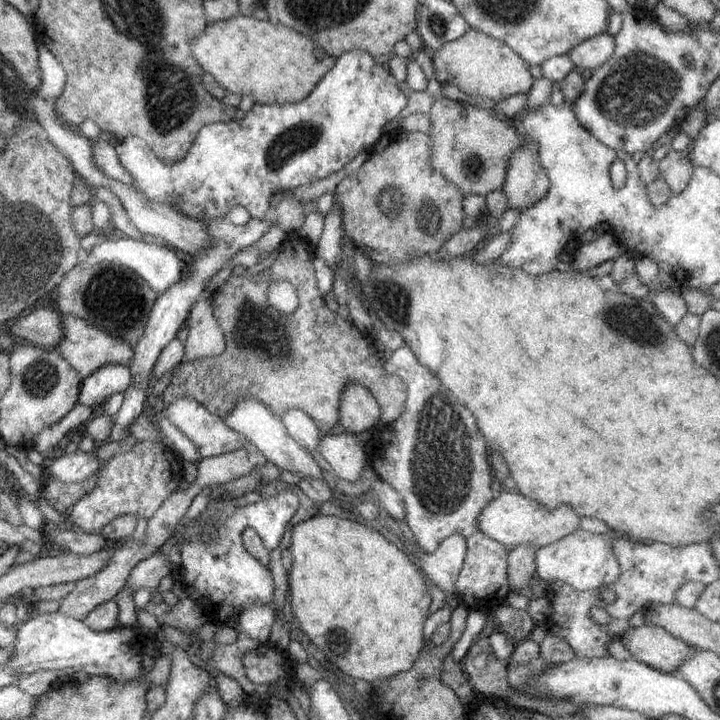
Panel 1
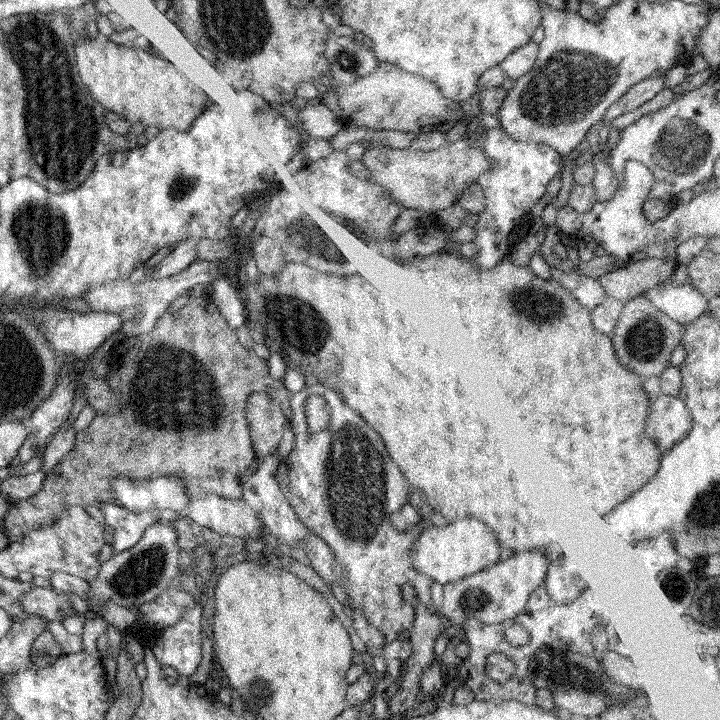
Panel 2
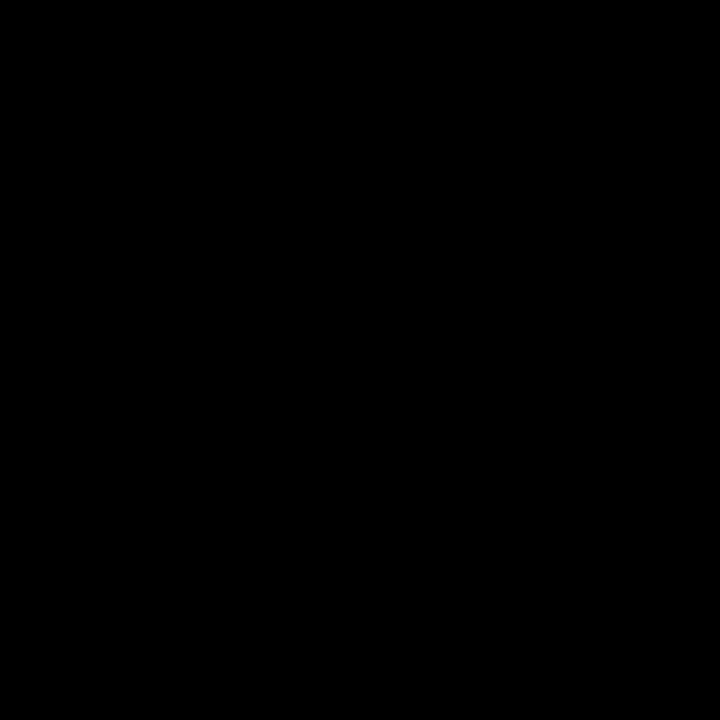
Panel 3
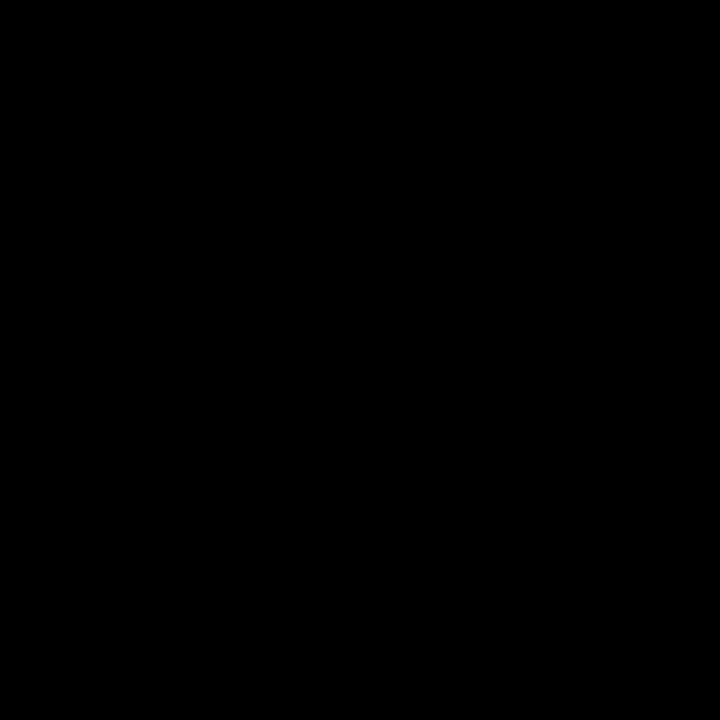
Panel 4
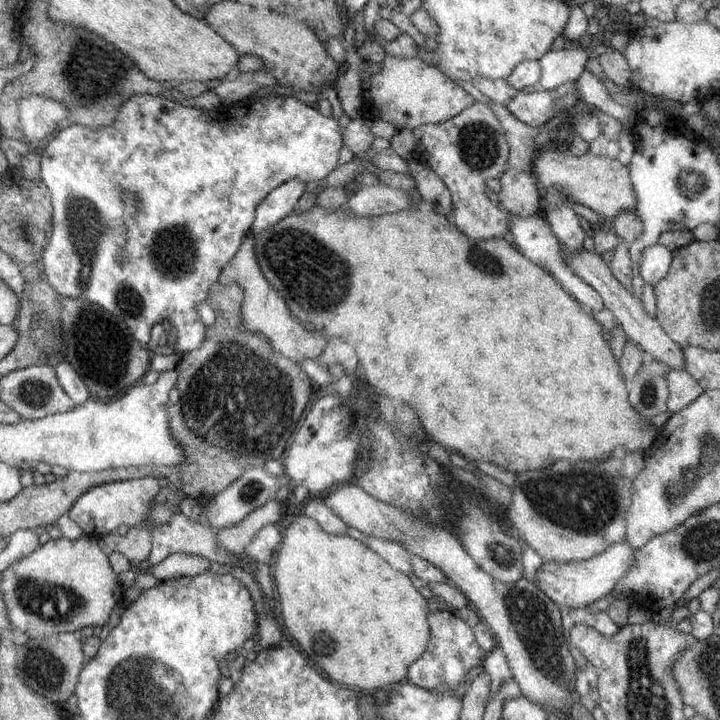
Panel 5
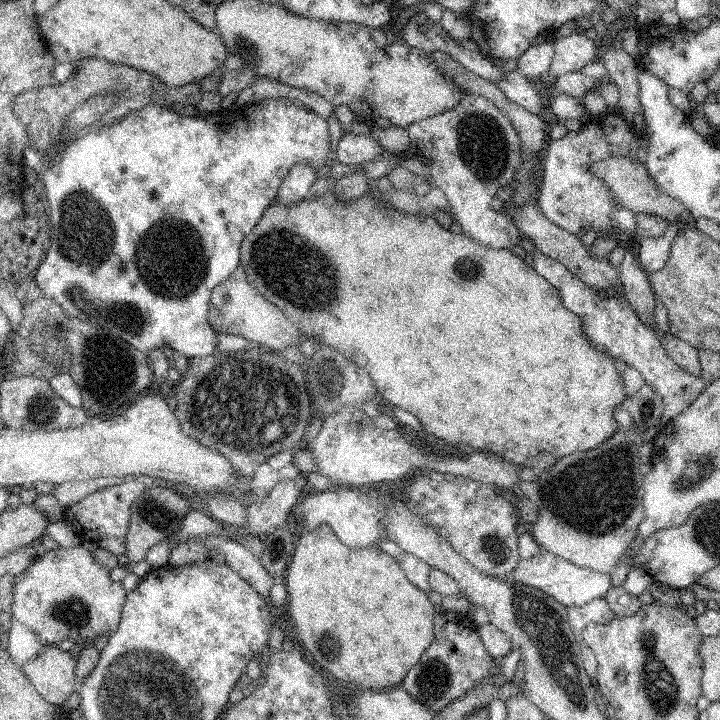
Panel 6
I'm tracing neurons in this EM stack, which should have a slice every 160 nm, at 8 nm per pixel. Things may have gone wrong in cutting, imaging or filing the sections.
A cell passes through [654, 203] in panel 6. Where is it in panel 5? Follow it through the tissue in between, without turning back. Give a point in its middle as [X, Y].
[604, 185]

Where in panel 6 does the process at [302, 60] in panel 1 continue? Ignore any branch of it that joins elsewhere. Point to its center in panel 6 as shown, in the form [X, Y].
[108, 16]

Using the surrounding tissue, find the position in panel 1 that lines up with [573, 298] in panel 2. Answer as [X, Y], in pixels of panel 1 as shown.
[643, 306]

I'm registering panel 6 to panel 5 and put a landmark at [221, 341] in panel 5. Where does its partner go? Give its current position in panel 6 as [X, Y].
[219, 346]

